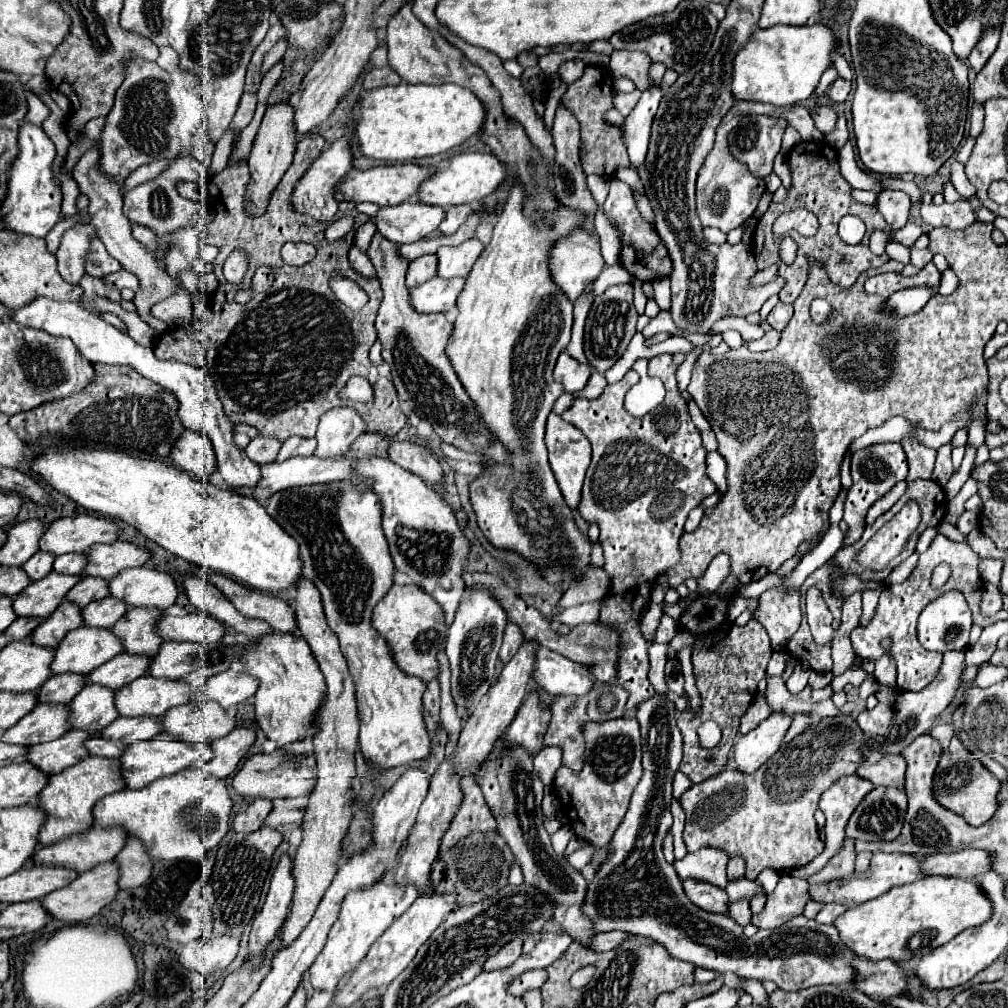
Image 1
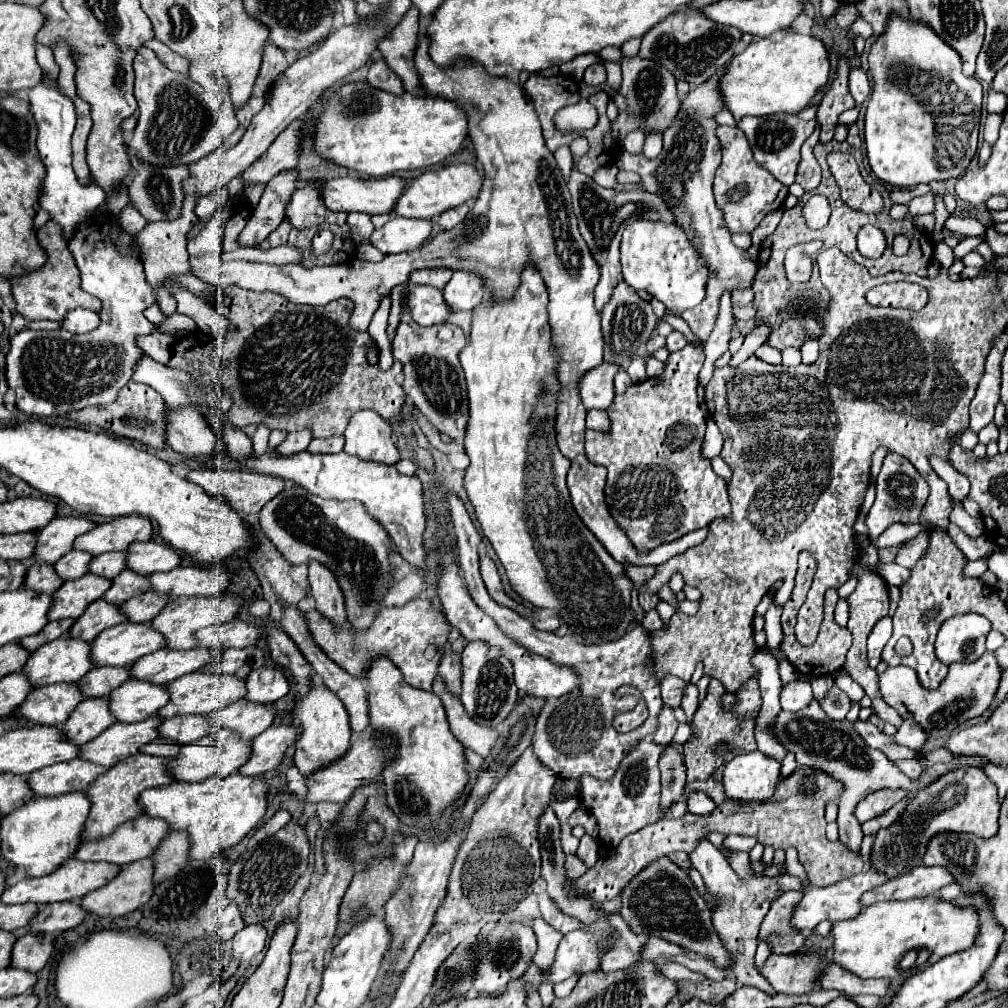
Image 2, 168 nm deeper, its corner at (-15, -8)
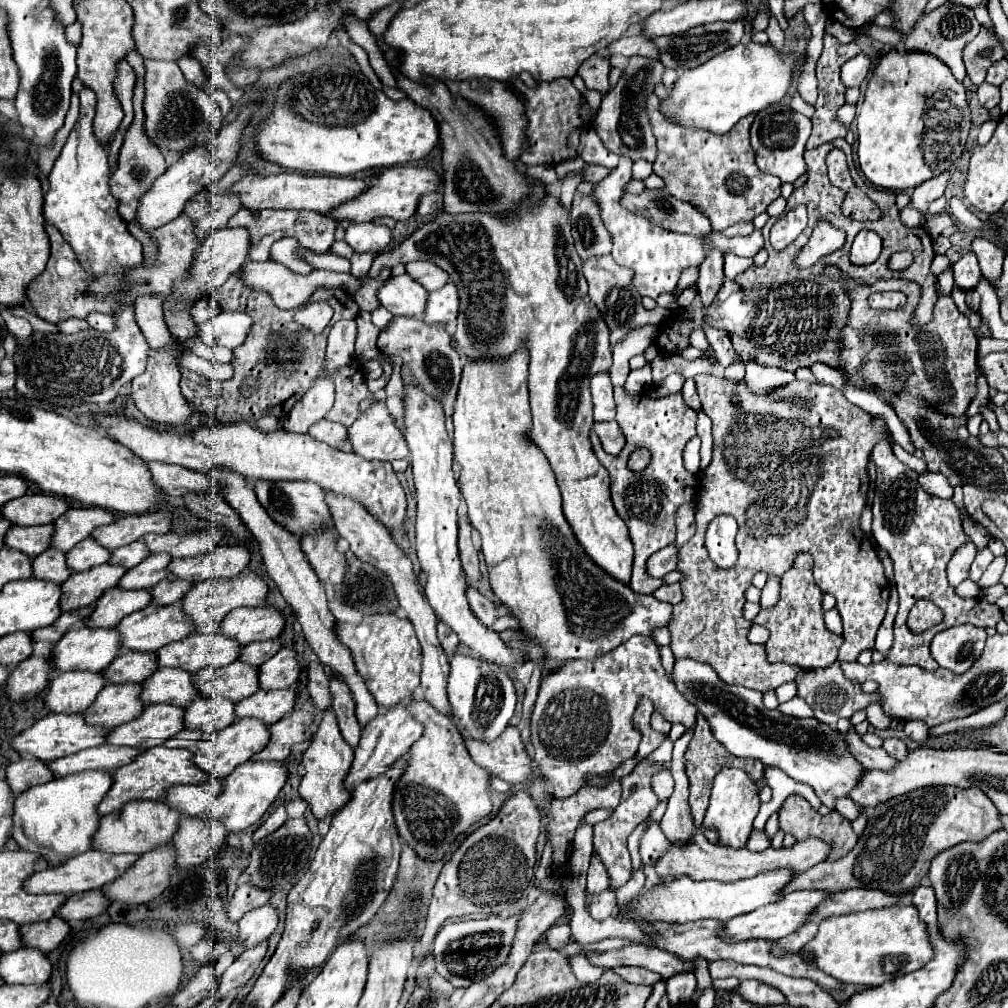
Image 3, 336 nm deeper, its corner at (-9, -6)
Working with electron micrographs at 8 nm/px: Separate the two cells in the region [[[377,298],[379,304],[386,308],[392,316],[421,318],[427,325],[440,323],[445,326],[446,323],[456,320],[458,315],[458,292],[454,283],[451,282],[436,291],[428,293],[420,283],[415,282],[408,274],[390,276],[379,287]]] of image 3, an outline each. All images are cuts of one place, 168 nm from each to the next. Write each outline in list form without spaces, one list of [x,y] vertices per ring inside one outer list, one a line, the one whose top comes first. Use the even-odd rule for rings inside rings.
[[[408,274],[390,276],[379,287],[379,304],[392,316],[423,317],[428,292]]]
[[[449,282],[446,286],[427,295],[426,308],[423,308],[421,320],[427,325],[440,323],[446,325],[457,319],[459,297],[454,283]]]

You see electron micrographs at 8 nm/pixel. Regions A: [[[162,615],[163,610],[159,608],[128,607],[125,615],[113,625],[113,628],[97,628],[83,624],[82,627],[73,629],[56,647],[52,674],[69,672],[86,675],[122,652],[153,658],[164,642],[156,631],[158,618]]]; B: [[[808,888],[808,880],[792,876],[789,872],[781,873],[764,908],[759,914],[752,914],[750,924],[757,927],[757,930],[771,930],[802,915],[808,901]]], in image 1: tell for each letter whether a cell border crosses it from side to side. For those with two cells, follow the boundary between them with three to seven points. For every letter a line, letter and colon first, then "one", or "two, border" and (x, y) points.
A: two, border (112, 628), (111, 631), (120, 640), (124, 651)
B: one

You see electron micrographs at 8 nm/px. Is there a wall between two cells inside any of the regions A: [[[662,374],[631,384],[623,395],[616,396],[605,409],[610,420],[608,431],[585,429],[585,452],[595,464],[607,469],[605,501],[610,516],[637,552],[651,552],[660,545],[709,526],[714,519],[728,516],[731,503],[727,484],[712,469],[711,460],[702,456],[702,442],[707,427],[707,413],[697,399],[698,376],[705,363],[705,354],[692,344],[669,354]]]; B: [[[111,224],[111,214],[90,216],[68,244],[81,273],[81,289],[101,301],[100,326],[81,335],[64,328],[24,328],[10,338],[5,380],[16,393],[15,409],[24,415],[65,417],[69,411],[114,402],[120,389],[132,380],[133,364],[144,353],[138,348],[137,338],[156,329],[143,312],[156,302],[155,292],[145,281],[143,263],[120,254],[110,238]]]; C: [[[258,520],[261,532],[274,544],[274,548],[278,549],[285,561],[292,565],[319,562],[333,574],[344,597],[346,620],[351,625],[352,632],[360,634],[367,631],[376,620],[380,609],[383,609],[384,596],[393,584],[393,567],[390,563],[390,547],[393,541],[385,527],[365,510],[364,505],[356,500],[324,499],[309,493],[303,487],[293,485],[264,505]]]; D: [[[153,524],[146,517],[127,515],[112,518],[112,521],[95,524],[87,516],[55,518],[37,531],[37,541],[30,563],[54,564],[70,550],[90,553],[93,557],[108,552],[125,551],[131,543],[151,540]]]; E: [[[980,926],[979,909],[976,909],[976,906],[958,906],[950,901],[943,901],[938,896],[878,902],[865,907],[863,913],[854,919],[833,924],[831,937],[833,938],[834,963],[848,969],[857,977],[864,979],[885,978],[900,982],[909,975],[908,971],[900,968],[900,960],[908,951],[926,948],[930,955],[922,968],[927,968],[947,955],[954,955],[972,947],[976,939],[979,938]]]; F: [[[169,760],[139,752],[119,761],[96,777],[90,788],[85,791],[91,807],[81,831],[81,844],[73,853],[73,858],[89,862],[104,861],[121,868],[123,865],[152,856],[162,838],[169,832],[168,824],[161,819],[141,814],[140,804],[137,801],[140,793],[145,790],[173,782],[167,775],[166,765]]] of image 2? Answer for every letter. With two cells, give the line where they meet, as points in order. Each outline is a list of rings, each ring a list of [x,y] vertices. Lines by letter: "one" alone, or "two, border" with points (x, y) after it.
A: one
B: one
C: one
D: two, border (95, 525), (80, 534), (73, 541), (73, 549)
E: one
F: two, border (141, 814), (119, 824), (102, 838), (81, 842)

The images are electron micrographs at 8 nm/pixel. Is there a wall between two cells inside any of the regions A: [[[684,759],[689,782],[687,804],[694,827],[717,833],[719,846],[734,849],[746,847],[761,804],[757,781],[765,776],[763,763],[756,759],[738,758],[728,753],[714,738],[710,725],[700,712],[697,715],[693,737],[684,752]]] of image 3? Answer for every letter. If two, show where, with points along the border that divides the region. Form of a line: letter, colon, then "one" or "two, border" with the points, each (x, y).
A: two, border (756, 782), (741, 768), (723, 768), (713, 778), (700, 825), (702, 828)

